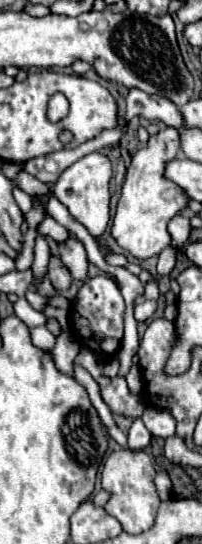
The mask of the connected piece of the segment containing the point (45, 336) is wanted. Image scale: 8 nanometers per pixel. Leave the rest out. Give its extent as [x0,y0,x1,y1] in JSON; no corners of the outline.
[29,327,55,353]

